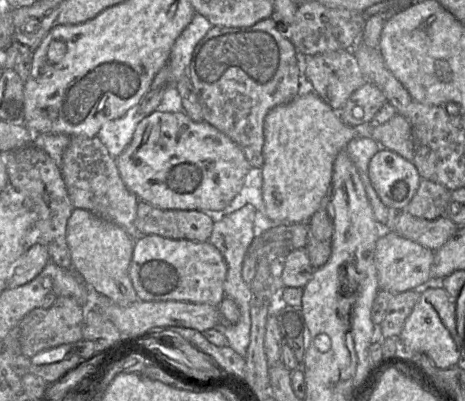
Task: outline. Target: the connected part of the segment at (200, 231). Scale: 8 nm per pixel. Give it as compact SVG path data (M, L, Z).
M139 201L135 224L141 236L159 235L170 239L206 242L209 241L214 222L200 210L160 209Z

